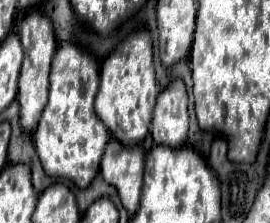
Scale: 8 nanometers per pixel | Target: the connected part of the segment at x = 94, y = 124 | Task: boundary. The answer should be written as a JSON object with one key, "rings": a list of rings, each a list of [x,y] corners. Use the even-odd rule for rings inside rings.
{"rings":[[[65,43],[57,49],[51,63],[49,103],[41,115],[33,143],[41,165],[49,177],[71,179],[79,189],[85,189],[99,173],[103,149],[109,141],[105,125],[93,111],[93,101],[99,89],[99,63],[79,47]]]}

